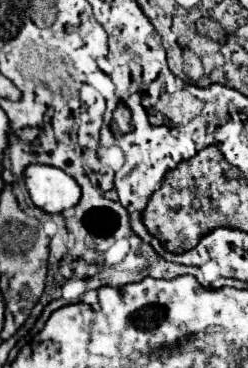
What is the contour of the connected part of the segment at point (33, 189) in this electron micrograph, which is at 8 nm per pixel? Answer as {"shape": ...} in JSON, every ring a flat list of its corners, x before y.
{"shape":[[29,164,23,170,23,180,33,204,45,212,59,214,79,202,79,184,61,168,49,164]]}

